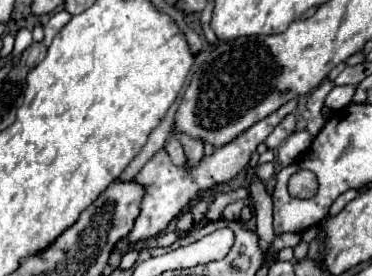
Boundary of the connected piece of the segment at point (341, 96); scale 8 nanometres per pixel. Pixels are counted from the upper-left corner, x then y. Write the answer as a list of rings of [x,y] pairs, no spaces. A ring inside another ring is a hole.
[[[335,86],[329,96],[325,98],[325,106],[333,108],[333,110],[341,110],[351,102],[351,96],[355,94],[353,86]]]

